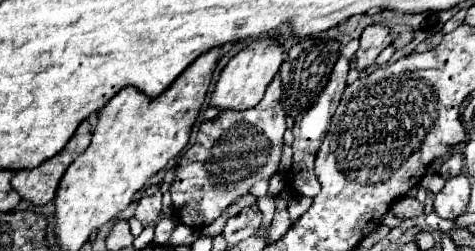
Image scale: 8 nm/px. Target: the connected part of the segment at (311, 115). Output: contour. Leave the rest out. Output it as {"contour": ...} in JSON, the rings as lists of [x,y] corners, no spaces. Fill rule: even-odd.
{"contour":[[[339,56],[335,68],[333,68],[333,74],[331,74],[331,80],[327,82],[327,86],[323,88],[321,96],[317,98],[317,102],[305,110],[303,114],[299,114],[299,118],[295,118],[295,126],[293,126],[293,164],[291,164],[291,180],[293,182],[287,182],[289,188],[293,188],[299,196],[309,196],[309,198],[315,198],[321,190],[321,184],[313,172],[313,162],[315,162],[315,154],[319,150],[319,144],[323,140],[323,136],[329,132],[329,122],[337,110],[337,104],[339,104],[339,98],[347,86],[347,72],[349,72],[349,60]]]}

